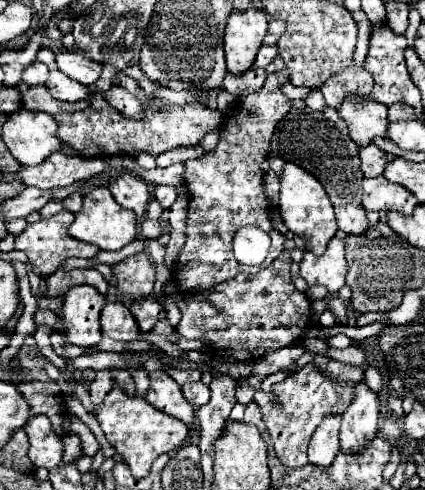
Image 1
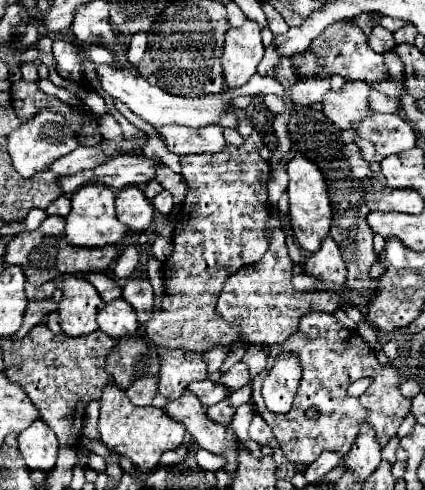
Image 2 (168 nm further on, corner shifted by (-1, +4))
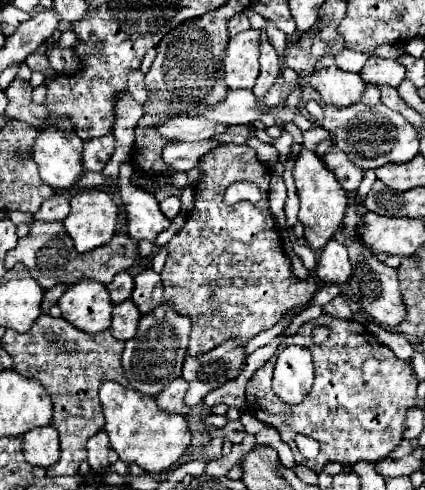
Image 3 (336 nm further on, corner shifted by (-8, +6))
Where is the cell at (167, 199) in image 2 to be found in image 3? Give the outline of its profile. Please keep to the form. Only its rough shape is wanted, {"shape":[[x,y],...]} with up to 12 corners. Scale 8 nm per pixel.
{"shape":[[168,196],[160,210],[168,220],[180,214],[180,200]]}

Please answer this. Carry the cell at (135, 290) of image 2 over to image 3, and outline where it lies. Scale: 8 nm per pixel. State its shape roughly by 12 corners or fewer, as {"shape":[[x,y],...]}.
{"shape":[[154,270],[134,276],[132,302],[150,308],[162,300],[162,280]]}

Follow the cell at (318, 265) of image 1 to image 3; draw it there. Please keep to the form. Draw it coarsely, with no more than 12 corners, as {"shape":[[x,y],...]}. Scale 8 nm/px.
{"shape":[[328,240],[316,276],[324,284],[344,284],[352,274],[348,250]]}

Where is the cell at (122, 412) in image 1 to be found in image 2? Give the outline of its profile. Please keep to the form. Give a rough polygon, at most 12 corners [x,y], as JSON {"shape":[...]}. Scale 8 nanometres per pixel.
{"shape":[[117,384],[101,396],[101,442],[143,472],[181,446],[185,424],[137,408]]}

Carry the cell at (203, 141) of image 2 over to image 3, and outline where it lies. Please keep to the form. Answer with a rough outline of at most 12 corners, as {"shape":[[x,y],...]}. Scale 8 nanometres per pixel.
{"shape":[[228,126],[214,136],[222,144],[246,144],[254,132],[248,126]]}

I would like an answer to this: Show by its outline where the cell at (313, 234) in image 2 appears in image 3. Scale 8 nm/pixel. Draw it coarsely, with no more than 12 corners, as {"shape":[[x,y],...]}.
{"shape":[[320,156],[294,164],[298,220],[312,250],[342,224],[348,192]]}

